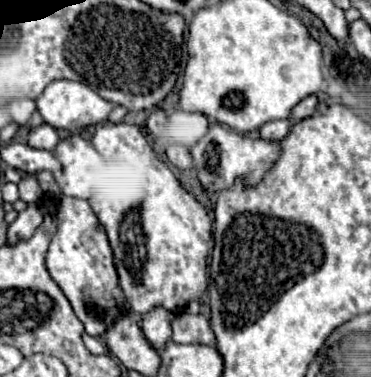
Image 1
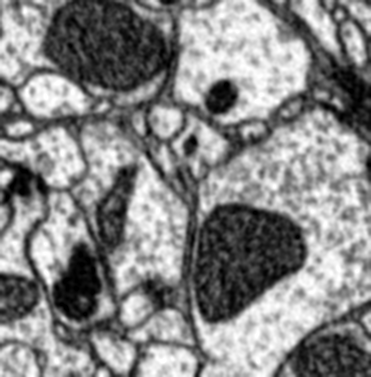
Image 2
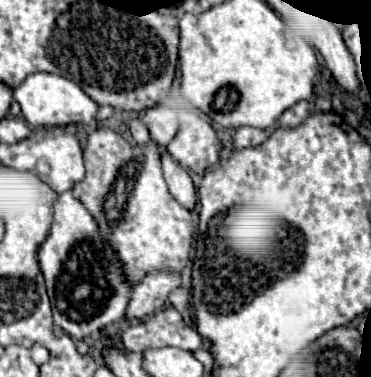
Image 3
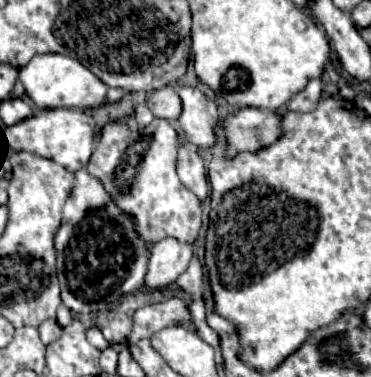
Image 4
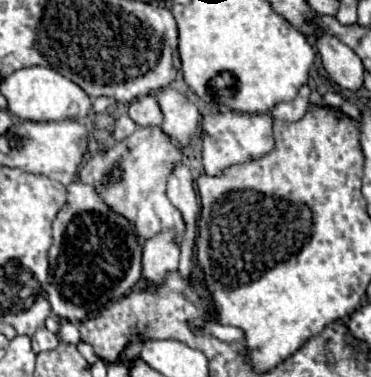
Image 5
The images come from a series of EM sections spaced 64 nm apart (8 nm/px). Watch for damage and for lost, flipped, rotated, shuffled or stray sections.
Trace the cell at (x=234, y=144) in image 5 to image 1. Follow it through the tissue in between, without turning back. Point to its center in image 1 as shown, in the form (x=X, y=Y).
(x=275, y=132)

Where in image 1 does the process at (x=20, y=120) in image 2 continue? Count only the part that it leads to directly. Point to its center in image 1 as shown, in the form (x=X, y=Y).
(x=46, y=137)

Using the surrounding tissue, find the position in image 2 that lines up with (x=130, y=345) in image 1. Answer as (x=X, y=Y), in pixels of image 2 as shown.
(x=104, y=338)

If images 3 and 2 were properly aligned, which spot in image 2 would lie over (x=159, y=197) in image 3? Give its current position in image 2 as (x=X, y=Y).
(x=158, y=194)

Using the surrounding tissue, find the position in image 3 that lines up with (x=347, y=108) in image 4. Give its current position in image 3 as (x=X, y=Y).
(x=339, y=128)

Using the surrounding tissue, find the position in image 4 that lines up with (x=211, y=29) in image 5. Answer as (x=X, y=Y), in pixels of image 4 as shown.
(x=230, y=22)

